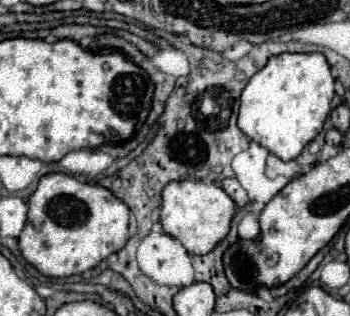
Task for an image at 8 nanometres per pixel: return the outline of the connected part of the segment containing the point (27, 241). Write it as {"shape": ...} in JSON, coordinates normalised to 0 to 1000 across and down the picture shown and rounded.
{"shape":[[[186,547],[123,554],[100,611],[83,623],[83,687],[71,725],[54,744],[60,807],[134,877],[226,870],[249,851],[277,845],[294,820],[306,820],[317,801],[340,794],[357,775],[357,763],[369,756],[369,674],[369,655],[289,585],[231,579]]]}

